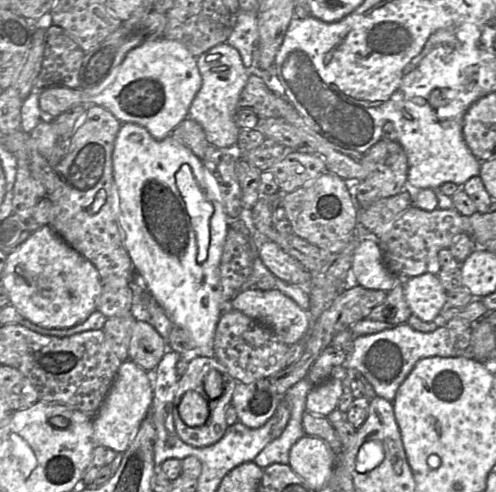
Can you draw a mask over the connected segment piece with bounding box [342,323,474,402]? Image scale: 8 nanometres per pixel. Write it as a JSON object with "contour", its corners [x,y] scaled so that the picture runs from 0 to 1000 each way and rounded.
{"contour":[[[815,657],[756,679],[714,687],[710,709],[700,720],[698,738],[690,744],[724,756],[748,780],[760,805],[792,817],[804,785],[837,740],[847,730],[875,724],[956,730],[948,709],[923,711],[911,703],[897,663],[887,663],[873,675],[851,677]]]}

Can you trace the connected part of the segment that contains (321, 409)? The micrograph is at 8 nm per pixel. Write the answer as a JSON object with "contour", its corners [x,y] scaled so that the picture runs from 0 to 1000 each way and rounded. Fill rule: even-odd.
{"contour":[[[661,768],[623,795],[617,809],[617,835],[657,848],[679,829],[690,795],[692,780],[688,772]]]}

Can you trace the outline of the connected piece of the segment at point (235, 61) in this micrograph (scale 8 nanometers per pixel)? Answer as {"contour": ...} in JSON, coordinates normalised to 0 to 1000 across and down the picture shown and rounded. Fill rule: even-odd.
{"contour":[[[458,85],[440,89],[397,116],[397,136],[407,171],[383,213],[377,240],[405,254],[423,295],[438,301],[474,297],[486,266],[474,248],[478,211],[502,144],[492,136],[482,106]]]}

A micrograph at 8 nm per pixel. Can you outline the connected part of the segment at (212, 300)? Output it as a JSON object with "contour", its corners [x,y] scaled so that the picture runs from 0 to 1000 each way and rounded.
{"contour":[[[246,250],[234,276],[226,313],[228,360],[240,396],[240,457],[248,472],[252,504],[268,533],[276,559],[300,598],[333,630],[351,665],[369,669],[387,691],[387,722],[429,726],[431,683],[440,652],[450,636],[450,604],[444,581],[444,530],[456,478],[464,457],[440,378],[409,329],[379,301],[353,287],[343,274],[329,285],[310,283],[298,264],[272,250]]]}

